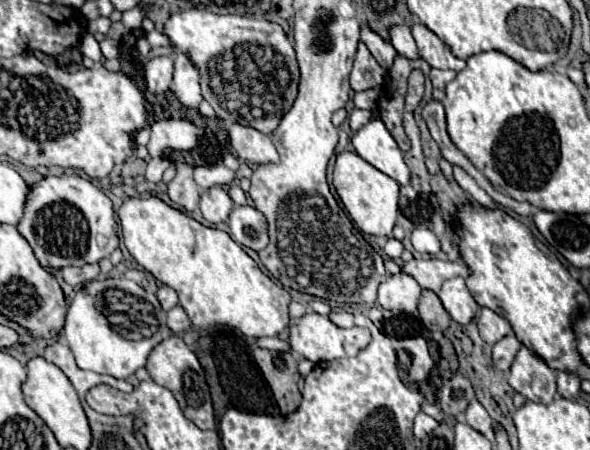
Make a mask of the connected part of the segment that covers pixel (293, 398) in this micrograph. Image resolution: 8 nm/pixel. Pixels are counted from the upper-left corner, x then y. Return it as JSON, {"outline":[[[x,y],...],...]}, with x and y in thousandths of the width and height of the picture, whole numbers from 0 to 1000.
{"outline":[[[432,773],[429,796],[442,818],[453,853],[459,858],[459,871],[466,876],[476,920],[500,916],[503,898],[510,893],[510,871],[503,862],[507,822],[500,791],[493,782],[463,782],[449,773]]]}

